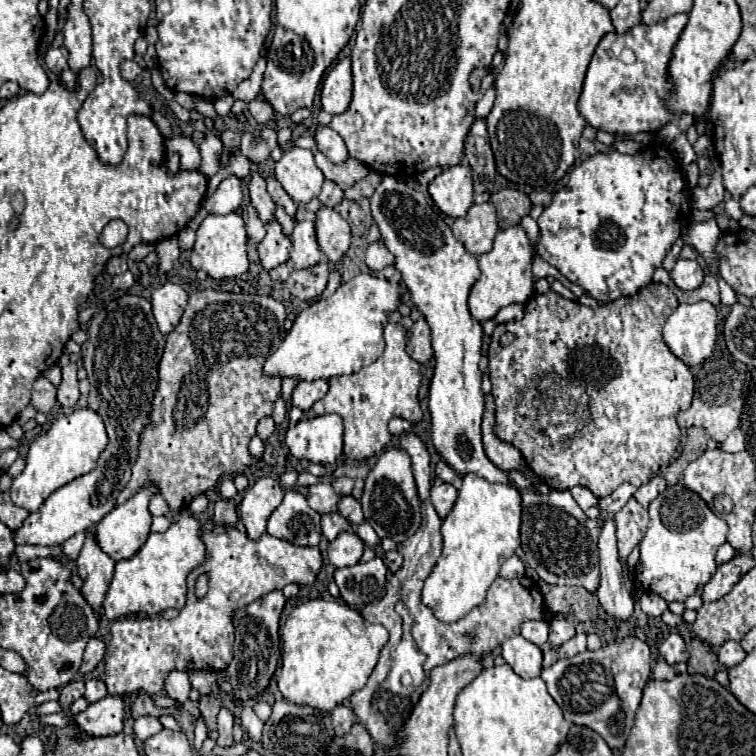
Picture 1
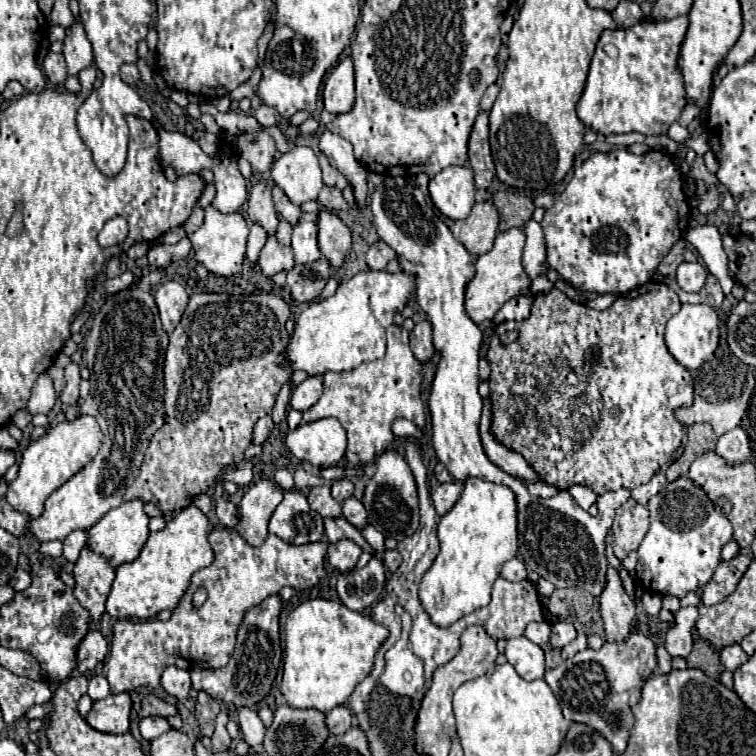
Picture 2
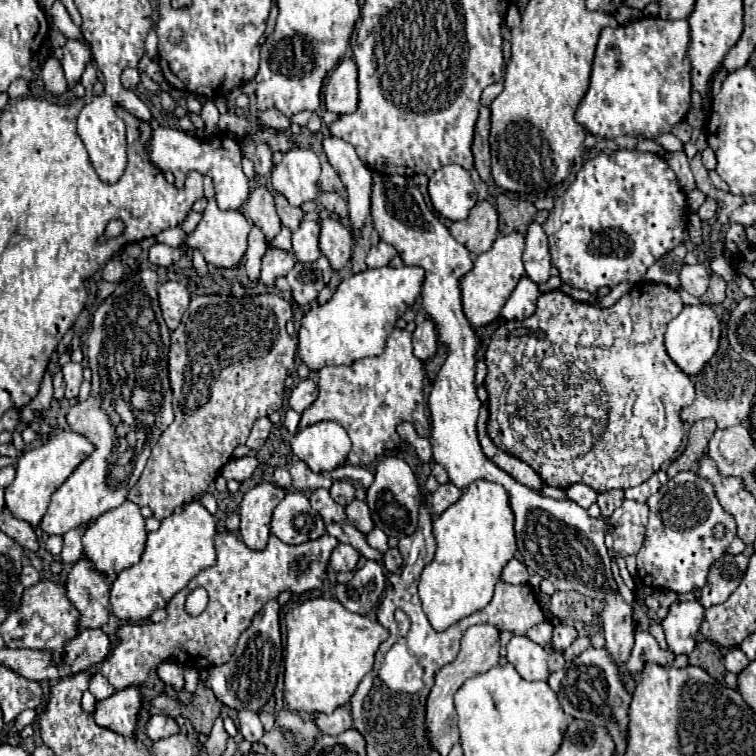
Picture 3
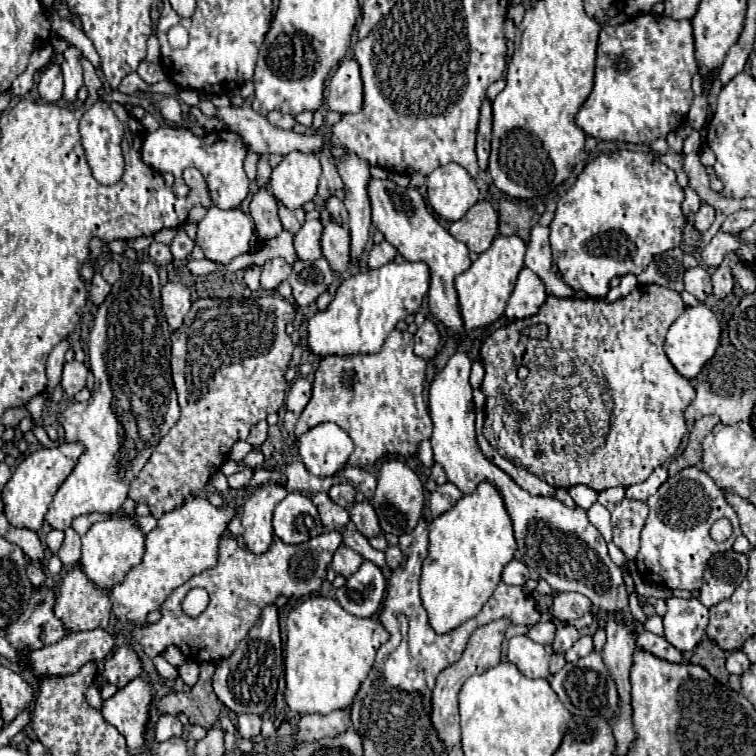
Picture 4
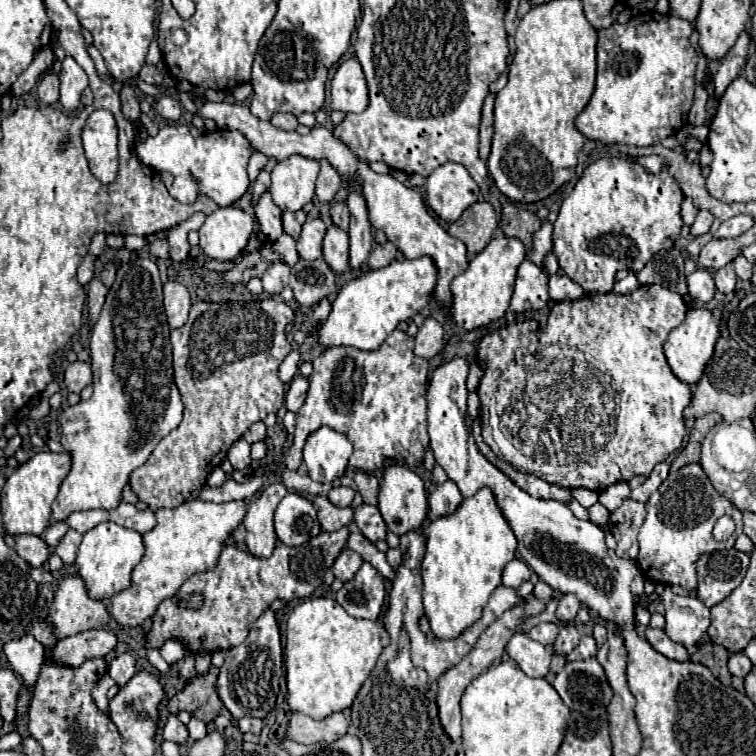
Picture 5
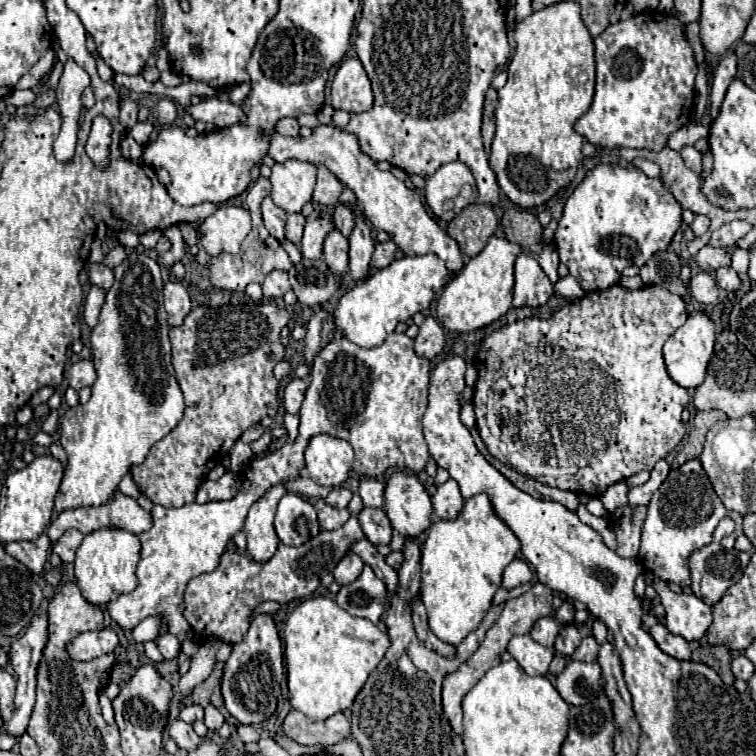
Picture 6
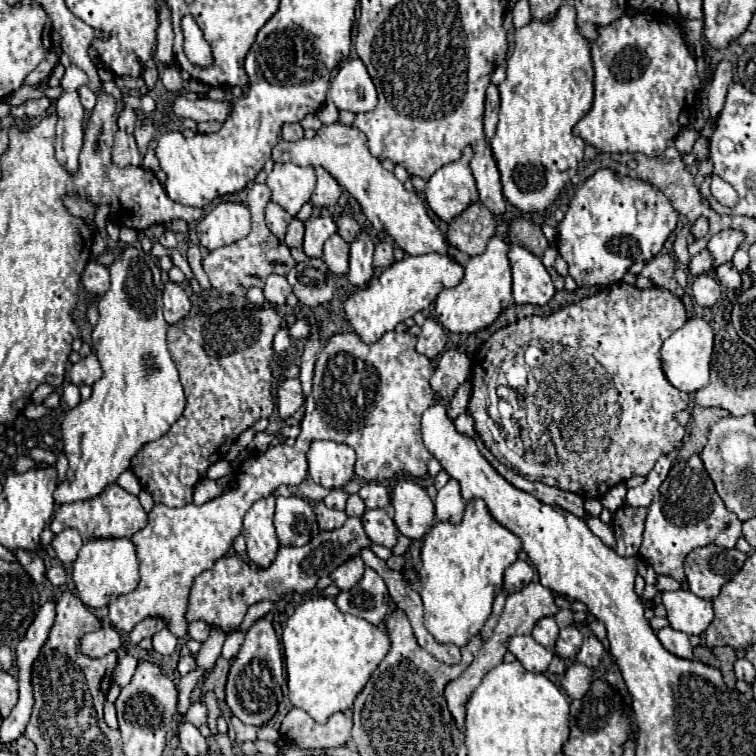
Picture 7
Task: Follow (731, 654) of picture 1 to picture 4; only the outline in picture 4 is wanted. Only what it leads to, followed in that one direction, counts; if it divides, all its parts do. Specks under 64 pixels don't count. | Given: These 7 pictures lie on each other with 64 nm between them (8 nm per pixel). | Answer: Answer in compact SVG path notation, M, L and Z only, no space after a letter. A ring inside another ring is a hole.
M736 650L736 652L730 652L730 654L728 654L726 670L728 670L730 674L742 676L748 668L750 668L750 660L748 660L748 656L746 656L742 650Z

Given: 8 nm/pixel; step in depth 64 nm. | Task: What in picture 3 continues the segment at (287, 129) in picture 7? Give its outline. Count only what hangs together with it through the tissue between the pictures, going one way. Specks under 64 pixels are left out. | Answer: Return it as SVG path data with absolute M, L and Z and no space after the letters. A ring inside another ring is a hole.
M272 108L272 110L266 110L266 112L260 112L258 116L260 116L262 124L272 126L272 128L276 128L276 130L286 130L286 128L290 128L290 118L284 116L282 112L274 110L274 108Z

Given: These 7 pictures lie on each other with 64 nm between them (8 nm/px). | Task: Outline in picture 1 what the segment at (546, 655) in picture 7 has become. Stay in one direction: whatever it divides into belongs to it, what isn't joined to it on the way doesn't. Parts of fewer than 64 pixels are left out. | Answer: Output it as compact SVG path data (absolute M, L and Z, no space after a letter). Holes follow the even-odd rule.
M524 636L508 638L502 644L502 656L522 678L536 678L542 672L542 650Z

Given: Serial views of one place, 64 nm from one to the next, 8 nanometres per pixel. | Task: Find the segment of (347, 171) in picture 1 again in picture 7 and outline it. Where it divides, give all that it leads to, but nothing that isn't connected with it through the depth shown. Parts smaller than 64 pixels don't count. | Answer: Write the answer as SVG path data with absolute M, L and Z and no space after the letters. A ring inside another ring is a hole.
M318 166L318 168L314 168L314 170L316 170L318 182L316 182L316 190L314 190L310 202L312 202L314 206L324 206L324 208L336 206L336 202L338 202L338 198L340 198L340 194L342 194L340 184L338 184L322 166Z

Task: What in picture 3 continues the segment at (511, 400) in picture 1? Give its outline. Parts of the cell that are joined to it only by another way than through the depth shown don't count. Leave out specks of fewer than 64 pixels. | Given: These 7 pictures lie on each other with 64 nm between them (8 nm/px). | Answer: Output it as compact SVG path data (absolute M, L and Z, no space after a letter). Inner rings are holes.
M642 282L638 284L638 288L632 288L610 308L578 302L560 290L546 292L540 296L534 316L498 328L498 332L506 330L506 342L490 344L488 348L488 376L484 380L484 386L490 400L490 420L486 424L486 430L492 442L502 450L506 450L506 446L498 436L496 414L508 390L508 376L514 372L514 366L518 362L512 350L514 328L516 332L530 330L536 334L538 330L542 330L546 334L544 340L530 334L518 336L520 340L526 340L528 356L544 356L546 352L550 352L556 356L578 358L580 362L586 362L596 370L598 382L608 394L608 424L602 436L592 444L590 452L586 452L578 460L558 466L540 464L540 460L536 460L530 450L522 450L522 460L528 462L548 486L568 488L570 484L580 482L594 488L598 494L612 488L626 490L630 486L646 482L654 472L662 468L664 462L672 460L676 450L680 448L684 436L680 410L694 402L694 384L666 354L664 330L666 324L682 312L684 304L678 292L668 288L666 284Z

